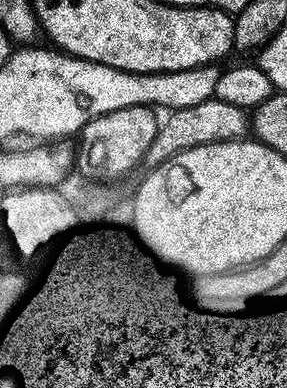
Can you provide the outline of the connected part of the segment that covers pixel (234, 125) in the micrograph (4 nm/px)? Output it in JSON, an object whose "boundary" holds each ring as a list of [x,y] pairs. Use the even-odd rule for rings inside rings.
{"boundary":[[[214,98],[202,101],[202,105],[194,105],[190,109],[182,109],[169,114],[160,124],[160,132],[150,145],[146,156],[149,168],[155,169],[166,165],[174,157],[186,153],[190,149],[198,149],[215,143],[238,143],[247,140],[250,135],[249,112],[238,109],[238,105],[226,105],[226,101]]]}

